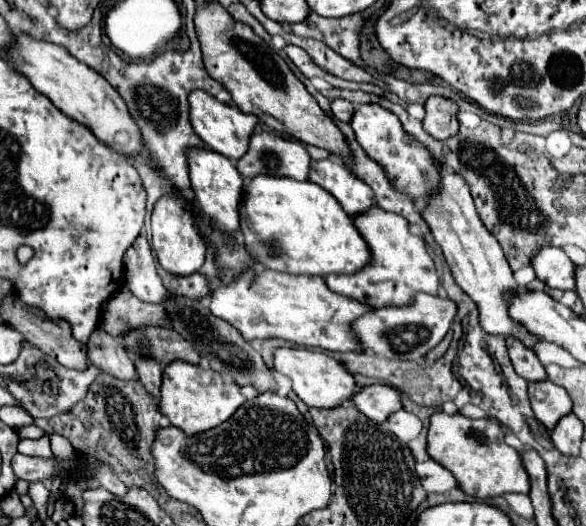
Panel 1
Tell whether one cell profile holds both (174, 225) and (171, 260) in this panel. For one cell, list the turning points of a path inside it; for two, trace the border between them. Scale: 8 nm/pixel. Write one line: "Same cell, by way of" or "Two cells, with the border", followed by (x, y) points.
Same cell, by way of (177, 243)

